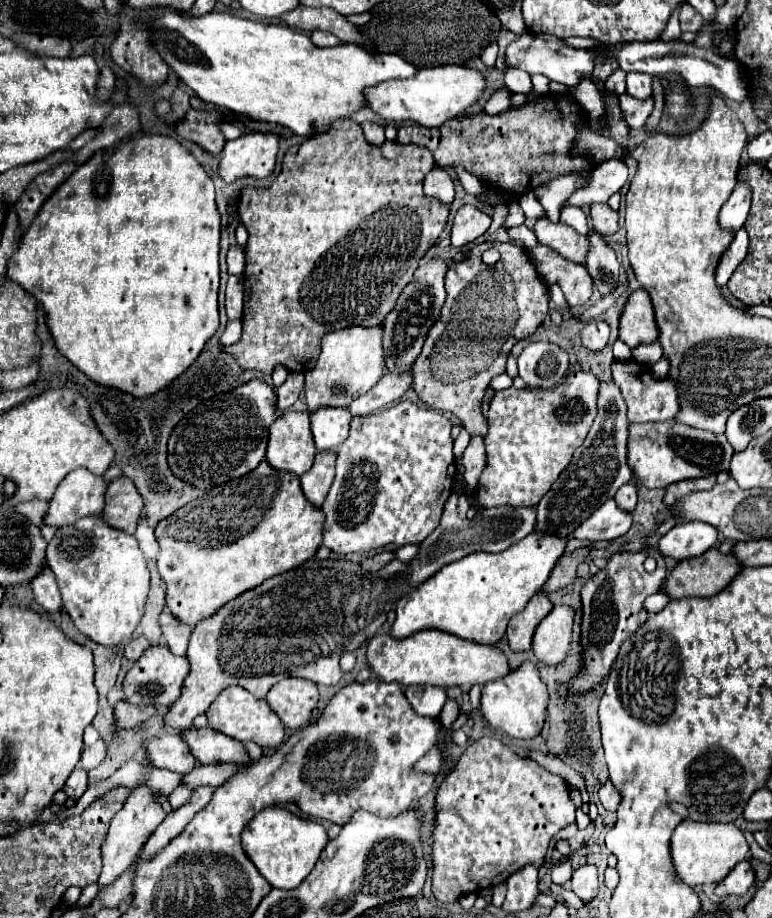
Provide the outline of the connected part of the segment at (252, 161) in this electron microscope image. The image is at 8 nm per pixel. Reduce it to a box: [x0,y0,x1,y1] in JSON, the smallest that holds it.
[218,134,278,184]

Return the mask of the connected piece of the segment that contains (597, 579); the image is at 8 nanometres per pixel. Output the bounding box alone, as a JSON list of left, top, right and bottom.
[572,550,668,694]

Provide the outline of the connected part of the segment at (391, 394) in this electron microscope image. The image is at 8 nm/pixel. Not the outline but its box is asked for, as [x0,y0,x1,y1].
[350,372,412,416]

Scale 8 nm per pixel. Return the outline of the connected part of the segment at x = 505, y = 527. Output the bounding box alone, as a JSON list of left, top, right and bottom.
[164,494,536,732]

